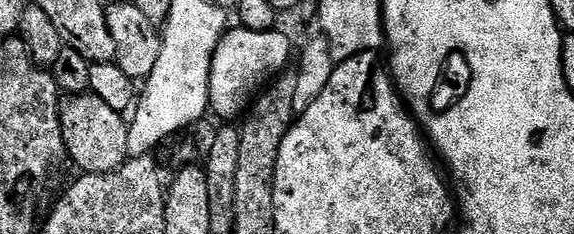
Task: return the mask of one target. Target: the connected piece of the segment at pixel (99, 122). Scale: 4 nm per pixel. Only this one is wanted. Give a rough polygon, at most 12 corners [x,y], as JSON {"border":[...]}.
{"border":[[91,94],[68,96],[60,125],[81,173],[129,159],[129,121]]}

